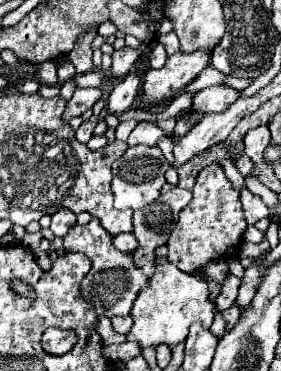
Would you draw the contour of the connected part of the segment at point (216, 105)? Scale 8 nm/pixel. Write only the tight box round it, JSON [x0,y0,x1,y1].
[193,85,241,113]

